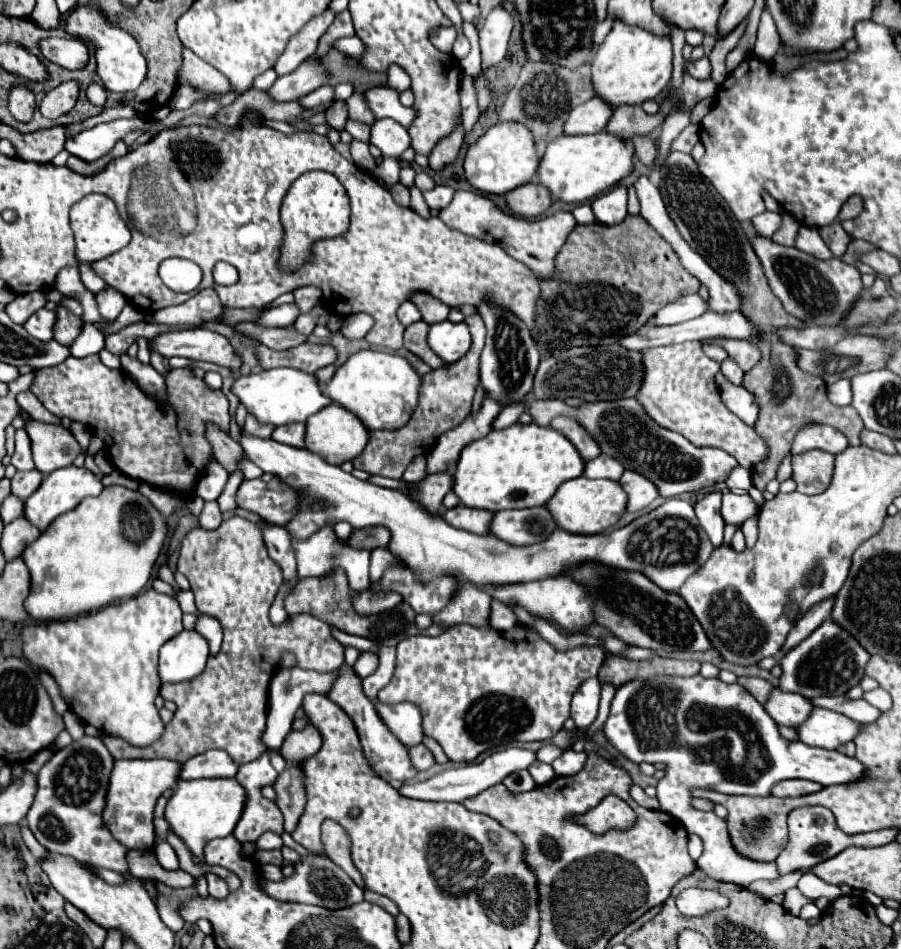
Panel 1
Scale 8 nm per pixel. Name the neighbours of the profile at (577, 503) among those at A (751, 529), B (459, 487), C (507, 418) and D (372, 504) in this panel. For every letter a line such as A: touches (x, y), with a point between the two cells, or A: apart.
A: apart
B: touches (559, 486)
C: apart
D: touches (583, 533)

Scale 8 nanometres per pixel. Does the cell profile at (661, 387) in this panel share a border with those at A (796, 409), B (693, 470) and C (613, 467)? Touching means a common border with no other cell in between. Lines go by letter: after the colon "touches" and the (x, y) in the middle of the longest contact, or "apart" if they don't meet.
A: touches (765, 444)
B: touches (683, 434)
C: apart

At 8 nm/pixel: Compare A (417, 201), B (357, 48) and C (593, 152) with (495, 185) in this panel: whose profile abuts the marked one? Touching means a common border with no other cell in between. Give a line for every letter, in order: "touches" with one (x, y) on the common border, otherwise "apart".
A: apart
B: apart
C: touches (536, 168)

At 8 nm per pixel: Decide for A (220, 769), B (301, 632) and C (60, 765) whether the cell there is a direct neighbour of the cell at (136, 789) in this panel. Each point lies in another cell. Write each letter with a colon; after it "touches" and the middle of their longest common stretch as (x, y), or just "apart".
A: touches (178, 772)
B: touches (149, 758)
C: touches (103, 809)

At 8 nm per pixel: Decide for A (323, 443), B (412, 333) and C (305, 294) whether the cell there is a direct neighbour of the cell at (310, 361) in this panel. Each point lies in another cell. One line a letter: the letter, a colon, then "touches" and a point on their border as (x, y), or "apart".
A: apart
B: apart
C: apart

